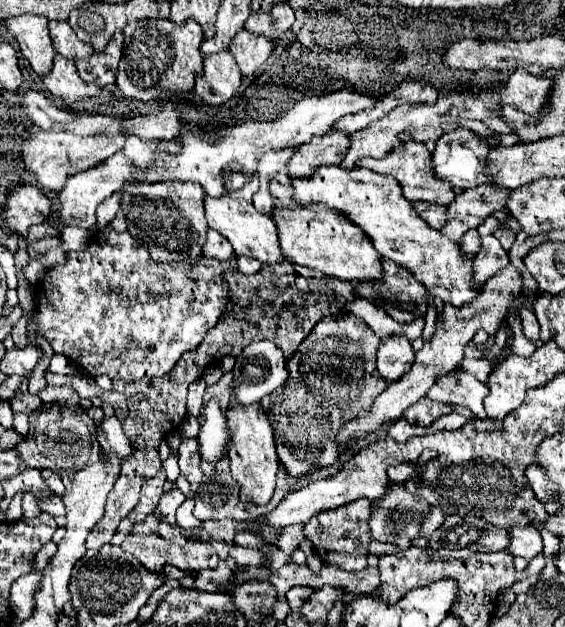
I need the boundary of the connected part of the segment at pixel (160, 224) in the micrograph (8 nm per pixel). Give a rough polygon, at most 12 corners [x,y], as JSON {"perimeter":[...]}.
{"perimeter":[[195,182],[129,186],[131,234],[159,262],[197,260],[205,192]]}

